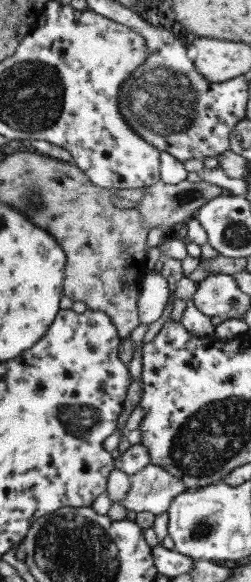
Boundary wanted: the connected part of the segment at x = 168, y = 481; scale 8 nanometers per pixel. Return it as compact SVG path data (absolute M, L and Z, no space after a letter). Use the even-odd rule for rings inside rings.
M148 463L131 474L131 485L120 505L132 512L148 511L152 514L164 512L170 501L186 490L178 478L168 474L161 466Z

